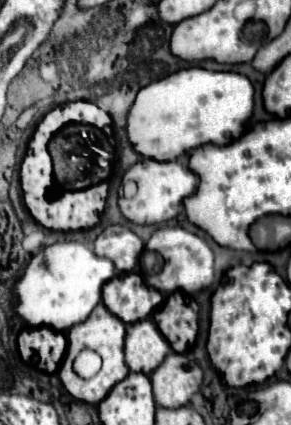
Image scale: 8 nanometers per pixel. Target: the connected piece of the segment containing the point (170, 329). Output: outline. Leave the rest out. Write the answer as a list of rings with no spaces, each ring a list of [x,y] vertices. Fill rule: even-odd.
[[[174,293],[152,319],[176,353],[186,353],[196,343],[198,303],[194,297],[190,297],[186,303],[182,293]]]

